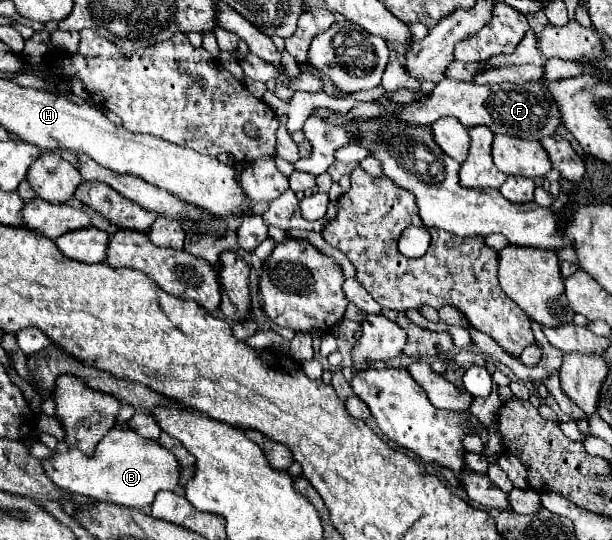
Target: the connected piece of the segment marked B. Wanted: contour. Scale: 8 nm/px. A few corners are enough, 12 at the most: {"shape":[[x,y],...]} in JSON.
{"shape":[[113,427],[91,457],[43,461],[71,493],[133,507],[179,487],[177,459]]}

